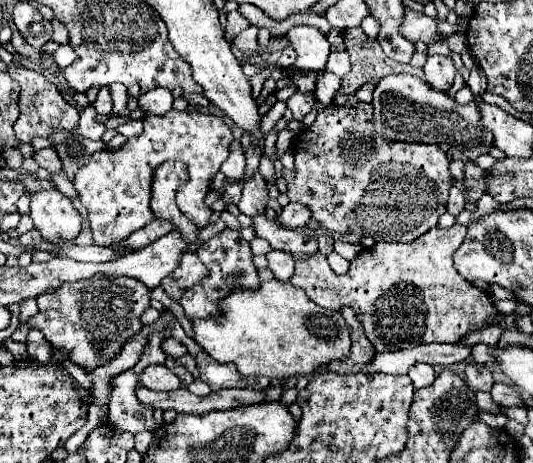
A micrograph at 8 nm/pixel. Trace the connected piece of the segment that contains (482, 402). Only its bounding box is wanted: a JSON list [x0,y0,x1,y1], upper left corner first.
[477,391,503,414]

